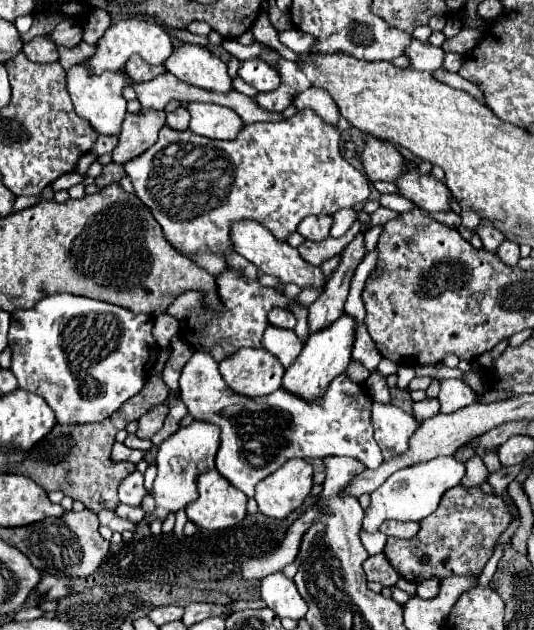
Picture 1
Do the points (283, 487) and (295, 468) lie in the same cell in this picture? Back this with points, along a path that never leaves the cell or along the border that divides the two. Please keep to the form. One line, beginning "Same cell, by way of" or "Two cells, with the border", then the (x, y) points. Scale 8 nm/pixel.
Same cell, by way of (287, 476)

